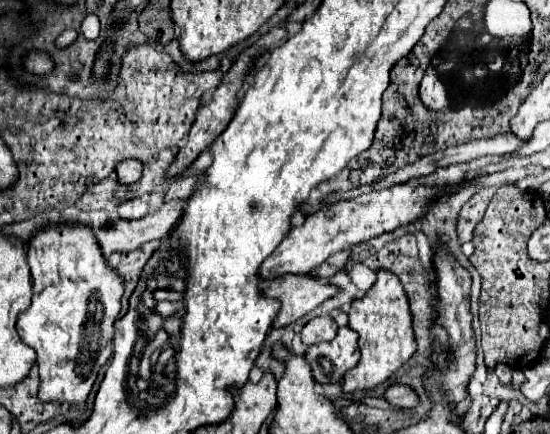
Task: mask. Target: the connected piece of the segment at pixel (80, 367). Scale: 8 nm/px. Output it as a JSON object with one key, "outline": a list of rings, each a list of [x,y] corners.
{"outline":[[[48,226],[36,234],[28,244],[28,264],[34,278],[34,294],[30,308],[20,314],[16,324],[24,344],[36,350],[40,368],[38,398],[42,402],[60,402],[80,412],[86,410],[88,394],[94,386],[100,366],[112,356],[114,320],[120,312],[120,298],[124,286],[120,276],[106,266],[106,260],[98,248],[96,236],[88,226]]]}

